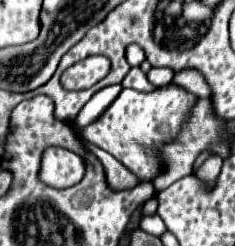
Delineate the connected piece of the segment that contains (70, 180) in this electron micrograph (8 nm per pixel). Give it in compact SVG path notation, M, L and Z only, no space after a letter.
M48 147L42 155L38 179L50 187L64 189L76 185L86 173L84 159L64 147Z

